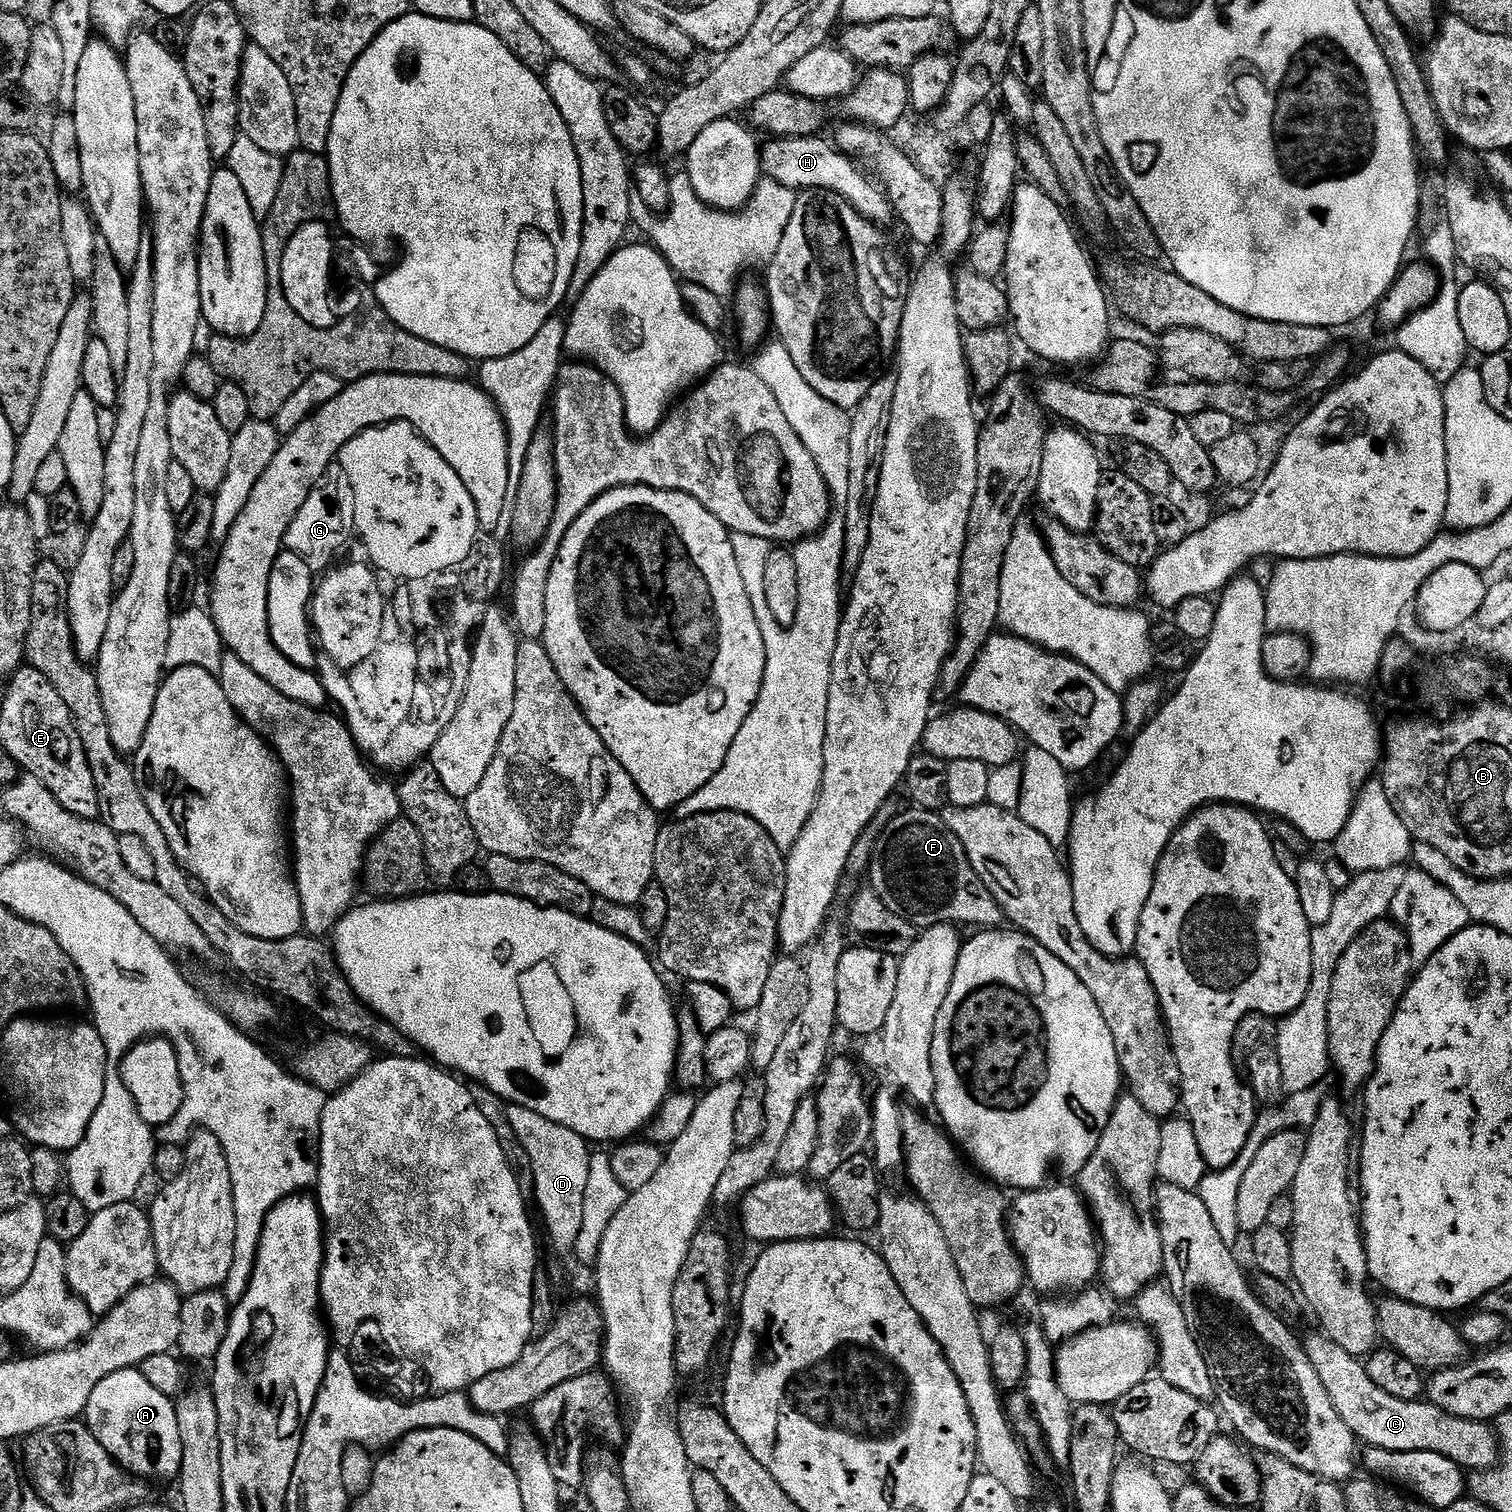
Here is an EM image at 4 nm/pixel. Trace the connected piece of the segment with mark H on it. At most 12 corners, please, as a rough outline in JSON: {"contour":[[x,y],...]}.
{"contour":[[817,134],[769,139],[763,173],[835,192],[873,224],[894,216],[853,157]]}

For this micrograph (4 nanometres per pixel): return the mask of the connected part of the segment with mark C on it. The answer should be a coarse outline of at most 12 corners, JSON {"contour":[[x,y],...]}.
{"contour":[[1327,1334],[1303,1341],[1368,1448],[1437,1452],[1484,1474],[1497,1429],[1386,1394]]}

